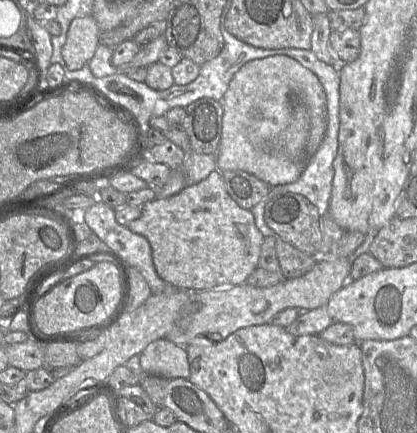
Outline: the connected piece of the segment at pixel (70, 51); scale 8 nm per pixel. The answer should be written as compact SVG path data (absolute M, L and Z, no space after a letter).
M92 16L76 17L71 22L62 57L69 69L79 70L94 56L101 30Z

